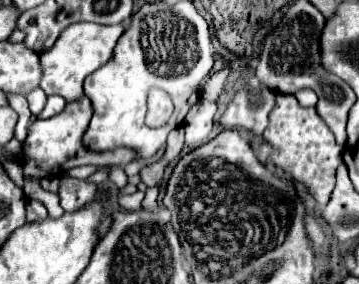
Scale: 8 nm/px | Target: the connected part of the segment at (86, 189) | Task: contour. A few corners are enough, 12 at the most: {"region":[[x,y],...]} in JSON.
{"region":[[62,176],[60,206],[82,208],[98,186],[90,180]]}

